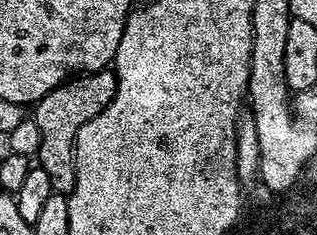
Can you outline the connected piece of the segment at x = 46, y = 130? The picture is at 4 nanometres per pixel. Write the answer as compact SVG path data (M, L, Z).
M112 70L90 71L84 75L66 78L51 93L44 95L32 108L33 119L37 122L37 135L41 144L37 147L36 162L51 177L51 185L58 195L68 196L75 185L77 176L77 134L91 117L95 117L115 97L117 76Z

